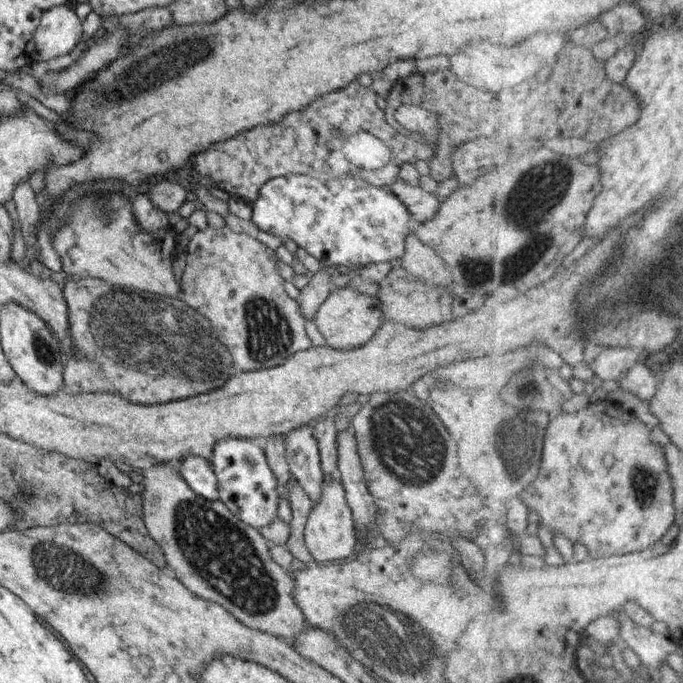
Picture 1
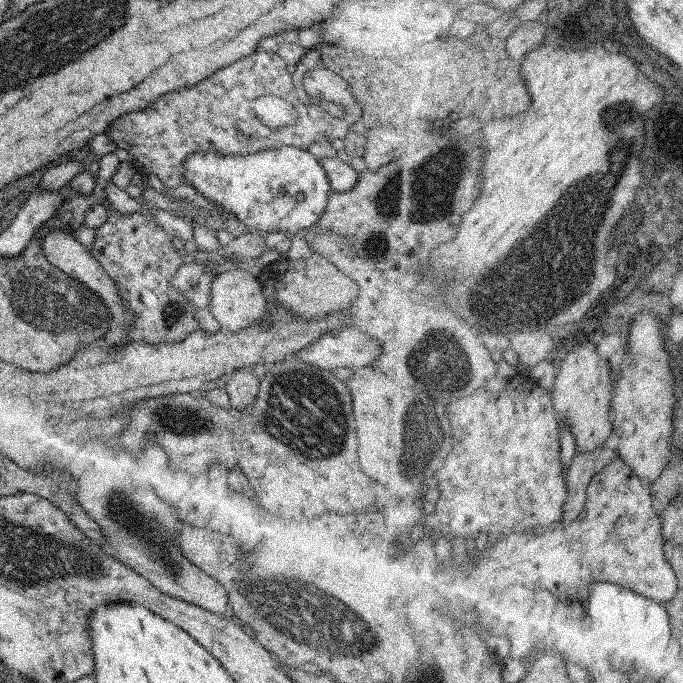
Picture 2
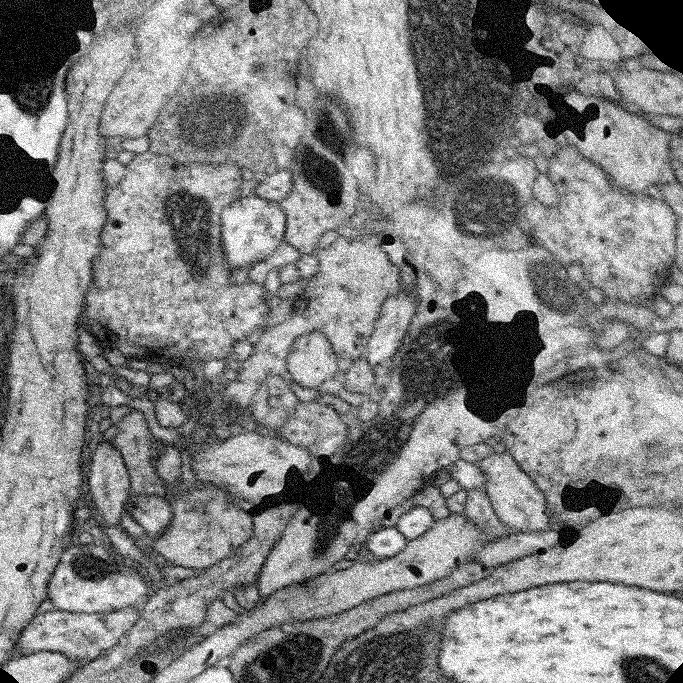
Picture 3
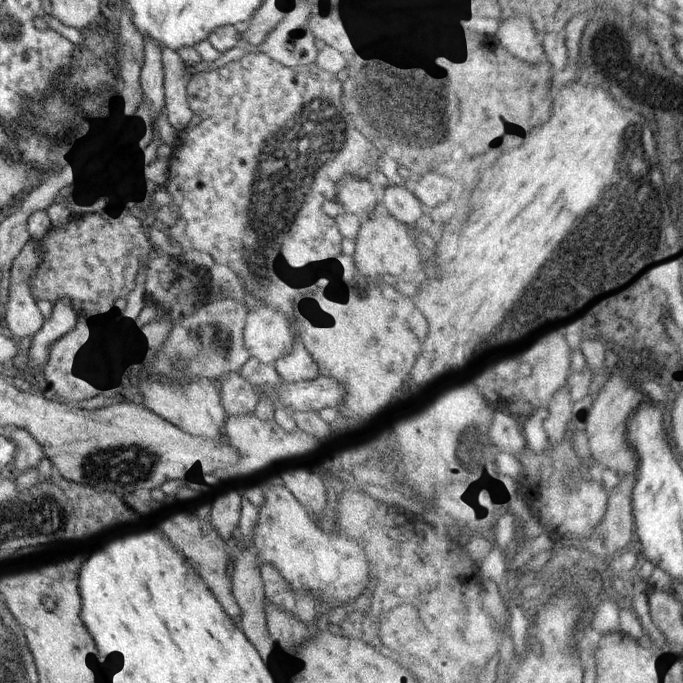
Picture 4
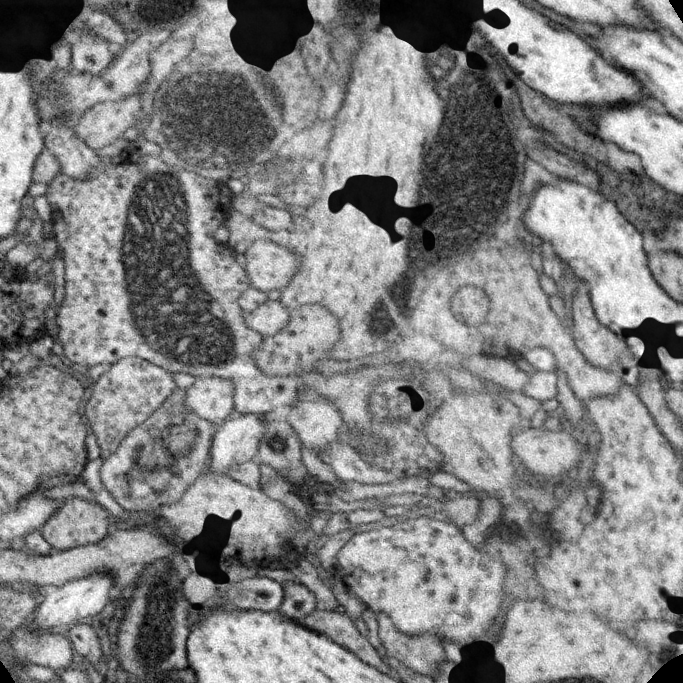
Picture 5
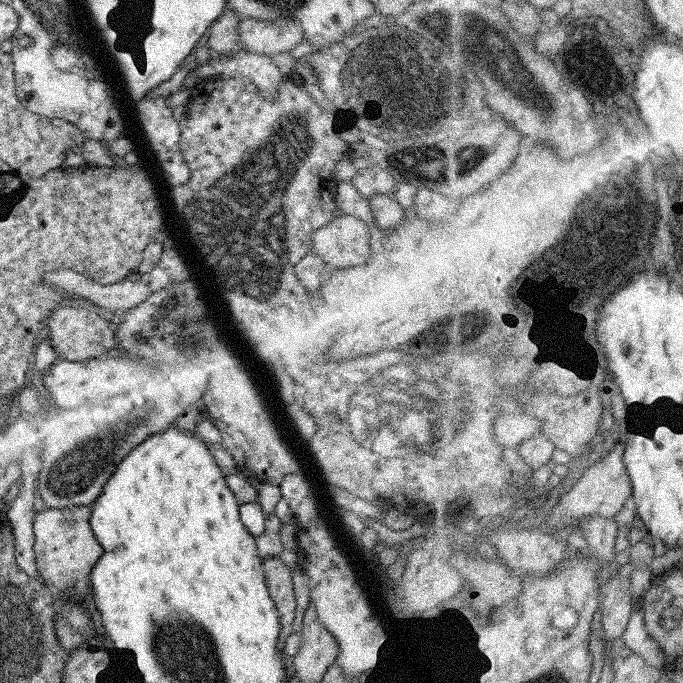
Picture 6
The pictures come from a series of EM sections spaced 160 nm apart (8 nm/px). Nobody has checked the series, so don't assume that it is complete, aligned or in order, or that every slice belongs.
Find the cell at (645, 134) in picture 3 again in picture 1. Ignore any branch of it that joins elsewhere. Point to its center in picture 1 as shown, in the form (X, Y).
(680, 403)

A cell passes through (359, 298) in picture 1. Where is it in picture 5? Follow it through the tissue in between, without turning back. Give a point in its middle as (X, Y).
(211, 399)

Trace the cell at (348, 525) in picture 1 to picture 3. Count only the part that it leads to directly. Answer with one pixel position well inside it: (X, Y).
(517, 503)

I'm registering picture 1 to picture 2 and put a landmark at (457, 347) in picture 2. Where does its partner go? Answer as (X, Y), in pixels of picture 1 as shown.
(553, 376)

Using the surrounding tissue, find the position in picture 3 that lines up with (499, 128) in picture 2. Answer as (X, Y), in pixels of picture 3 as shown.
(316, 30)

